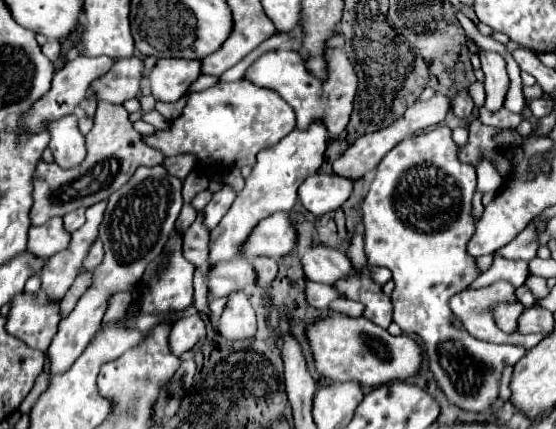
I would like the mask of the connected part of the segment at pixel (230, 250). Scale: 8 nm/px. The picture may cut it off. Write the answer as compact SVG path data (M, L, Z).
M311 124L309 130L293 130L289 136L285 136L281 142L277 142L271 148L265 148L257 154L257 164L253 166L251 176L245 180L243 190L237 194L233 206L223 216L223 220L217 224L217 228L211 230L209 240L209 260L207 266L219 264L221 260L233 260L241 254L243 244L251 236L253 228L267 216L279 212L279 210L293 210L297 204L297 188L301 182L315 174L323 162L325 152L325 140L327 132L323 124Z

